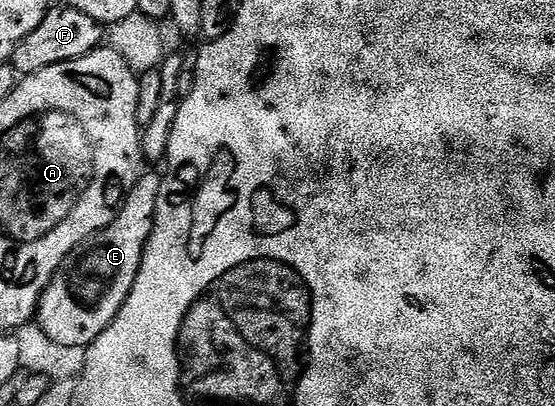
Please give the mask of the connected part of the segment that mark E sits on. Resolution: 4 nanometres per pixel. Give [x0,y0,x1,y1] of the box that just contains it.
[36,171,162,348]

